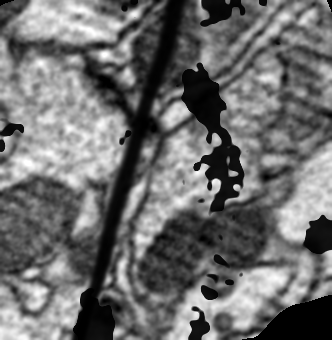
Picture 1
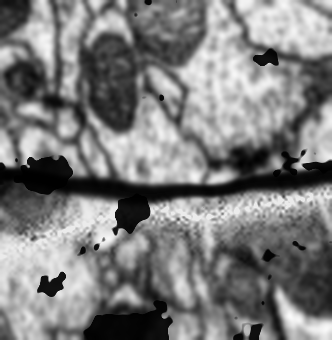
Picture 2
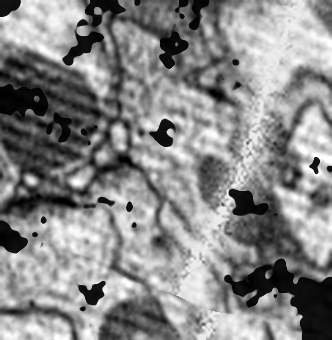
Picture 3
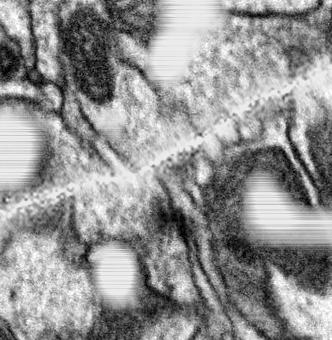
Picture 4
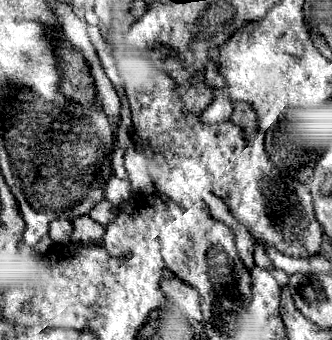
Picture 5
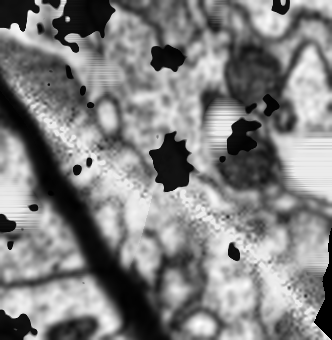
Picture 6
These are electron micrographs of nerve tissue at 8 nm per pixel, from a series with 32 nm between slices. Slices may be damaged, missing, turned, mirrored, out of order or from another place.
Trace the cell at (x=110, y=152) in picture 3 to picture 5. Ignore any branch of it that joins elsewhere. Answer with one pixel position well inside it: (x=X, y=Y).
(x=117, y=191)

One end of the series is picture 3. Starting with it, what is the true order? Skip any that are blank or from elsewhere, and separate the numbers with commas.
3, 6, 1, 5, 4, 2

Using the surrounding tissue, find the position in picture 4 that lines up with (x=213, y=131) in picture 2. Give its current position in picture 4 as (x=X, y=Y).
(x=195, y=92)

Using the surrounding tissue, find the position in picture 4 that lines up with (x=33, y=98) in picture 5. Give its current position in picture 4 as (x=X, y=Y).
(x=285, y=262)

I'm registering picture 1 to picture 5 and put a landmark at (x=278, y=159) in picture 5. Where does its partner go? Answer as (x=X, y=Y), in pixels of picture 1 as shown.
(x=212, y=227)

